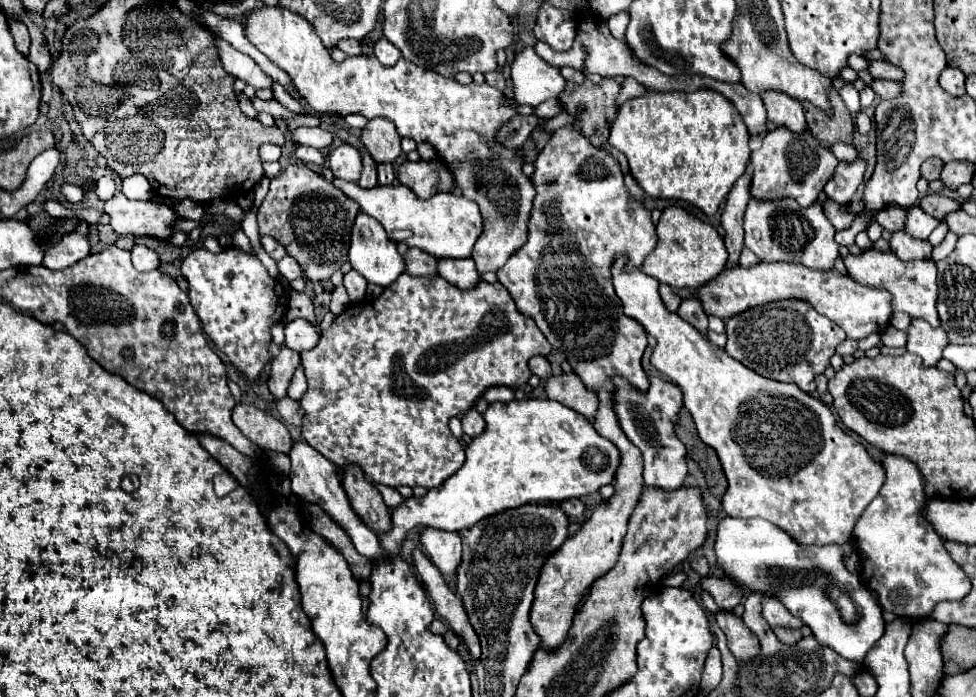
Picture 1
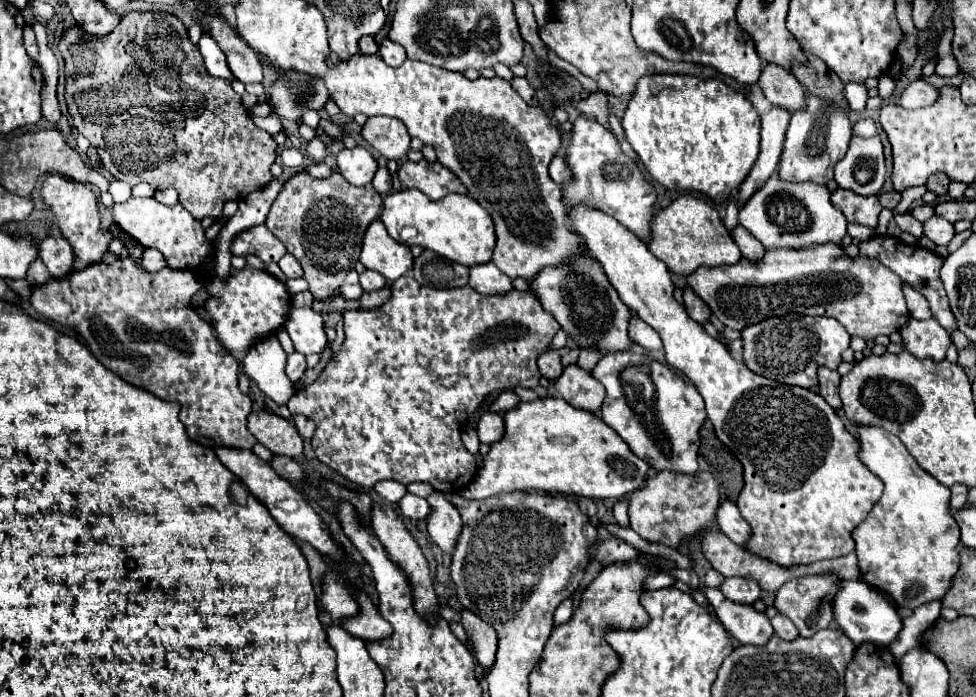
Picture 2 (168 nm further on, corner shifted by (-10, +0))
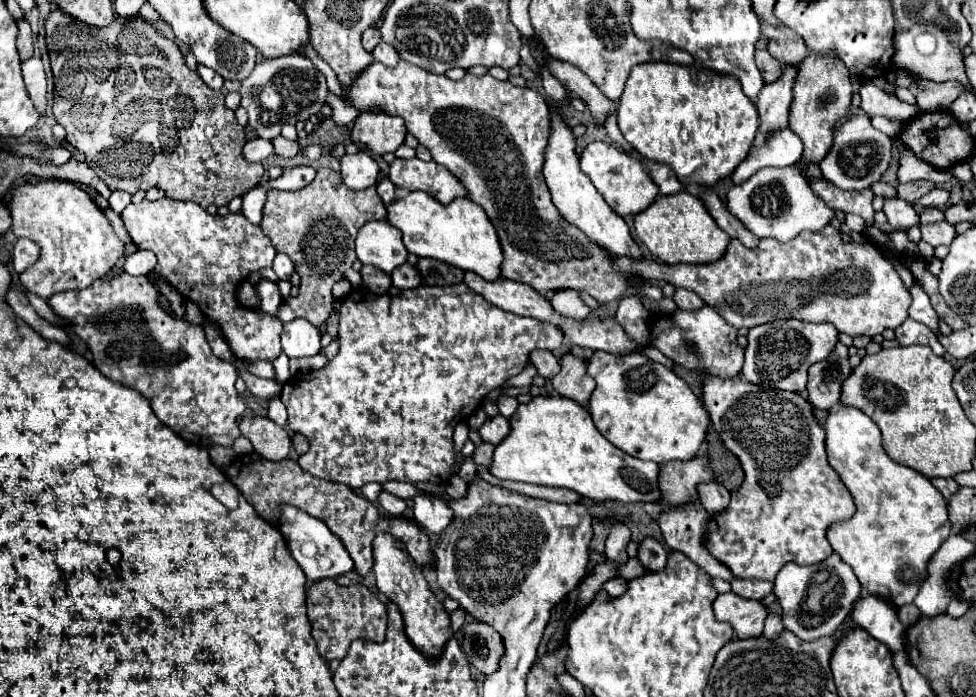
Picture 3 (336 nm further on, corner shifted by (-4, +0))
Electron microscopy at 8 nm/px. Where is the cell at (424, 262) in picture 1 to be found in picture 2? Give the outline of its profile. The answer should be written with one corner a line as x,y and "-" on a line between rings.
422,251
422,255
414,259
412,275
420,285
434,287
434,289
468,285
468,267
448,261
432,251

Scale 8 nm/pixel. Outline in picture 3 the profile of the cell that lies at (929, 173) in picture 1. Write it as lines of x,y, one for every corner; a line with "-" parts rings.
920,179
920,181
910,181
910,183
906,183
906,185
898,185
898,197
902,197
902,199
906,199
908,203
914,203
914,201
918,201
922,195
926,195
928,191
932,191
934,189
934,183
932,181
928,181
928,179

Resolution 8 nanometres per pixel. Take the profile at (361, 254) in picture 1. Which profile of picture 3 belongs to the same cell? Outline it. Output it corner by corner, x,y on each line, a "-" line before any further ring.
382,219
362,225
356,237
356,255
364,265
374,265
384,273
392,273
406,263
408,251
402,245
402,231

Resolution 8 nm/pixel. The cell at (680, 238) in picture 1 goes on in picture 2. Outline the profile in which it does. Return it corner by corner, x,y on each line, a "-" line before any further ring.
688,195
678,197
656,215
652,225
652,241
648,247
652,255
664,261
670,271
684,277
688,277
690,273
694,273
698,267
704,265
706,267
734,265
742,257
738,245
734,243
732,235
720,221
718,213
706,201

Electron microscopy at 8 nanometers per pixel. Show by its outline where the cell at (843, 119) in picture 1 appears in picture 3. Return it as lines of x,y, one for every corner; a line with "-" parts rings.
760,23
762,37
766,39
768,51
780,61
780,63
790,63
790,65
800,65
808,57
808,49
792,29
786,27
772,27
768,23

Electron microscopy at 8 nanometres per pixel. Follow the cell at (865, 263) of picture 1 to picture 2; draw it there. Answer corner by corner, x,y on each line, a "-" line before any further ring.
876,235
870,241
864,241
858,245
860,247
860,255
862,257
876,257
876,261
880,261
882,265
888,265
888,269
892,269
906,285
910,285
912,289
916,289
918,293
922,293
932,309
934,319
948,331
956,329
956,321
954,315
948,307
948,297
944,293
944,285
940,281
940,267
942,267
942,257
934,255
932,251
920,247
920,245
906,245
900,239
894,237
884,237
884,235

